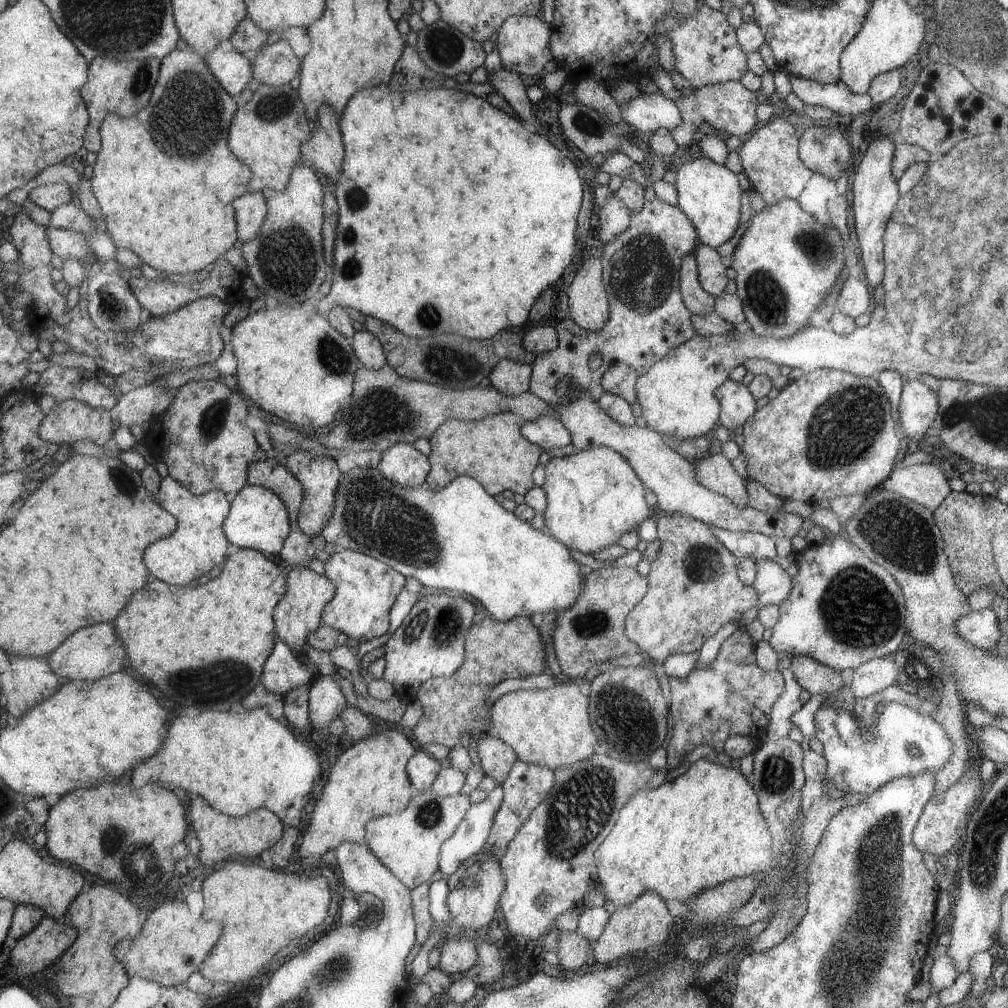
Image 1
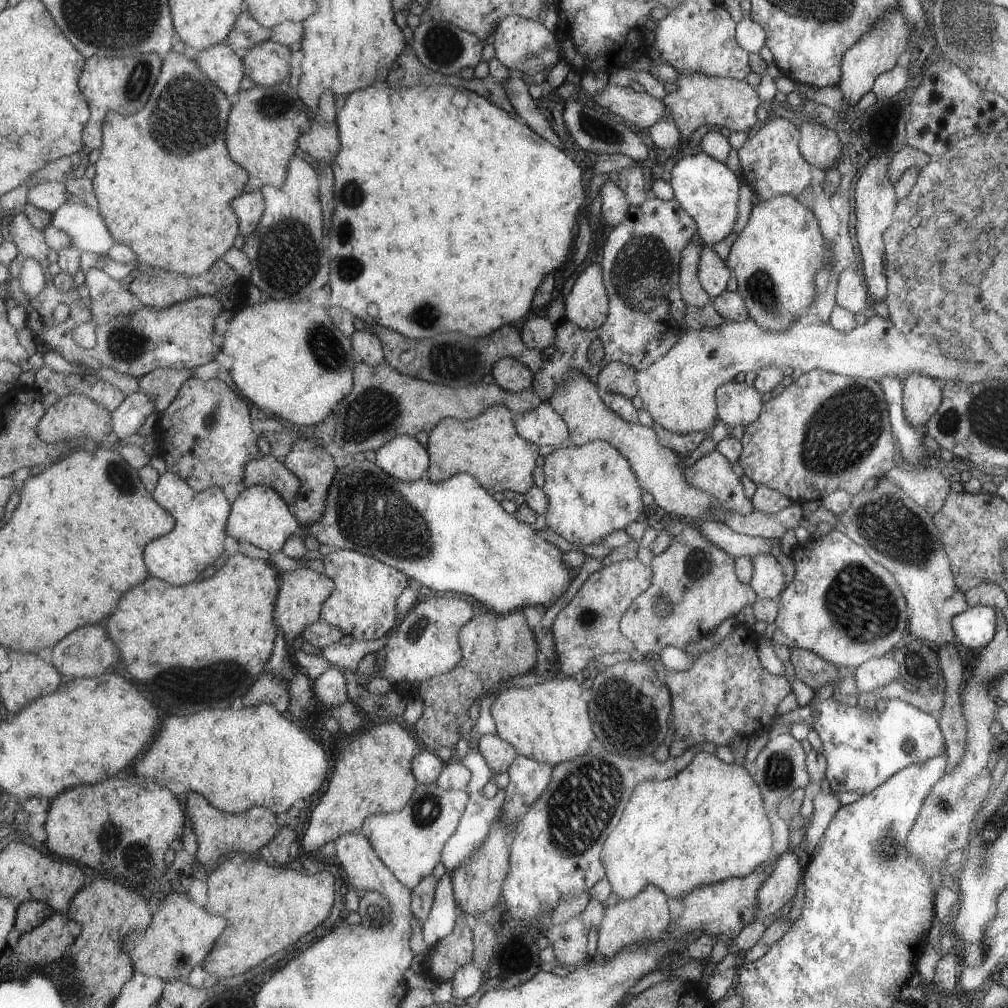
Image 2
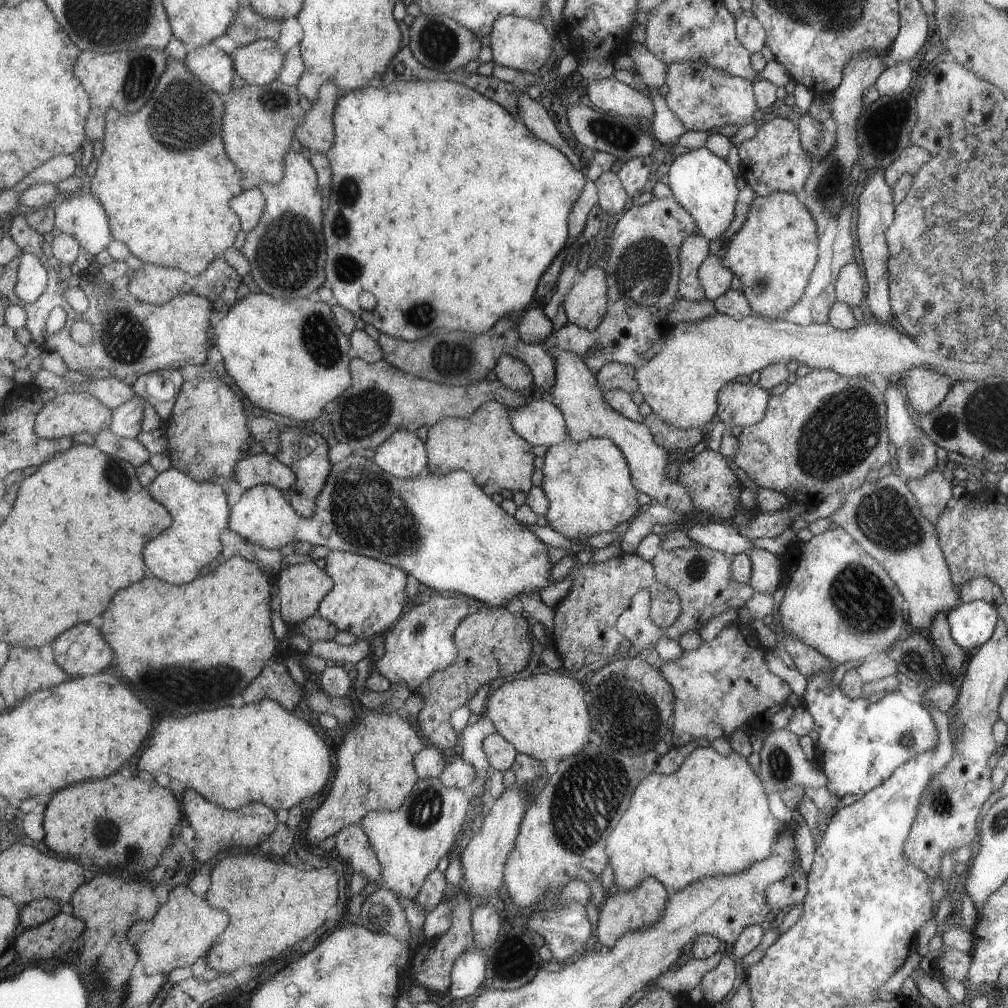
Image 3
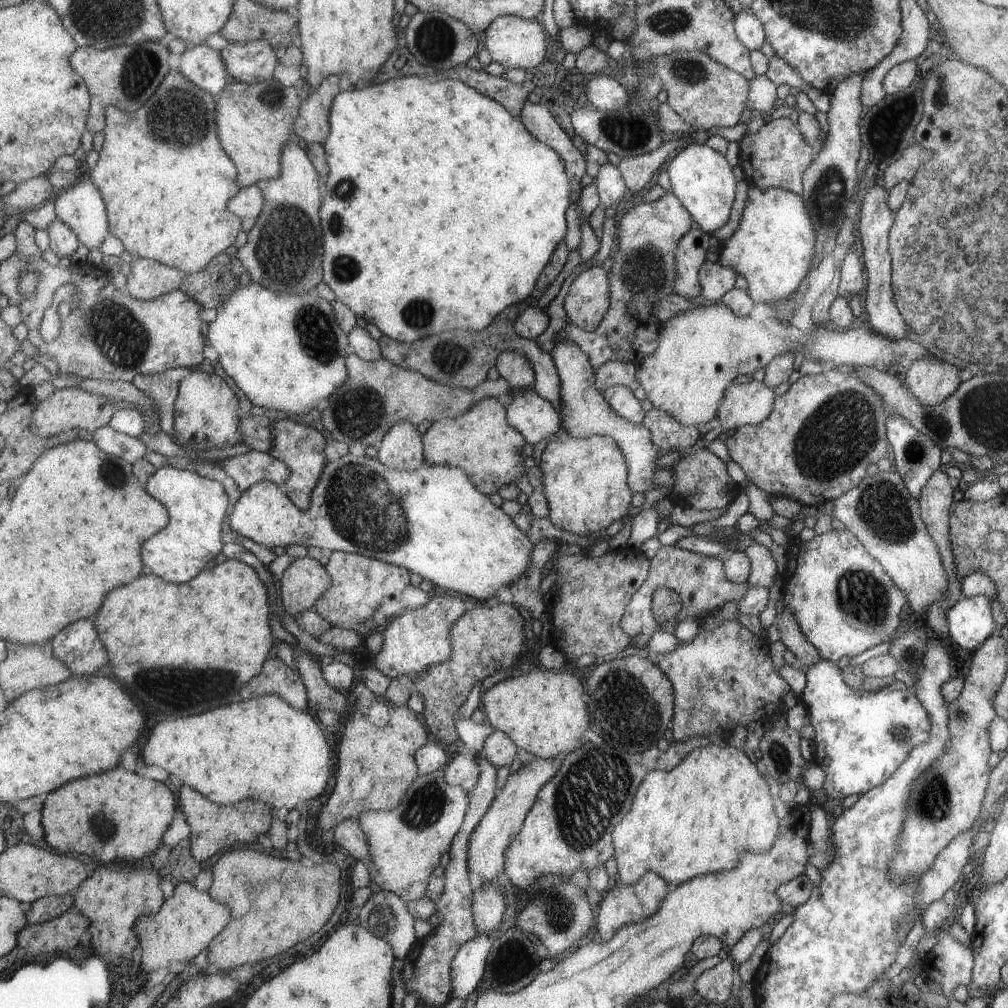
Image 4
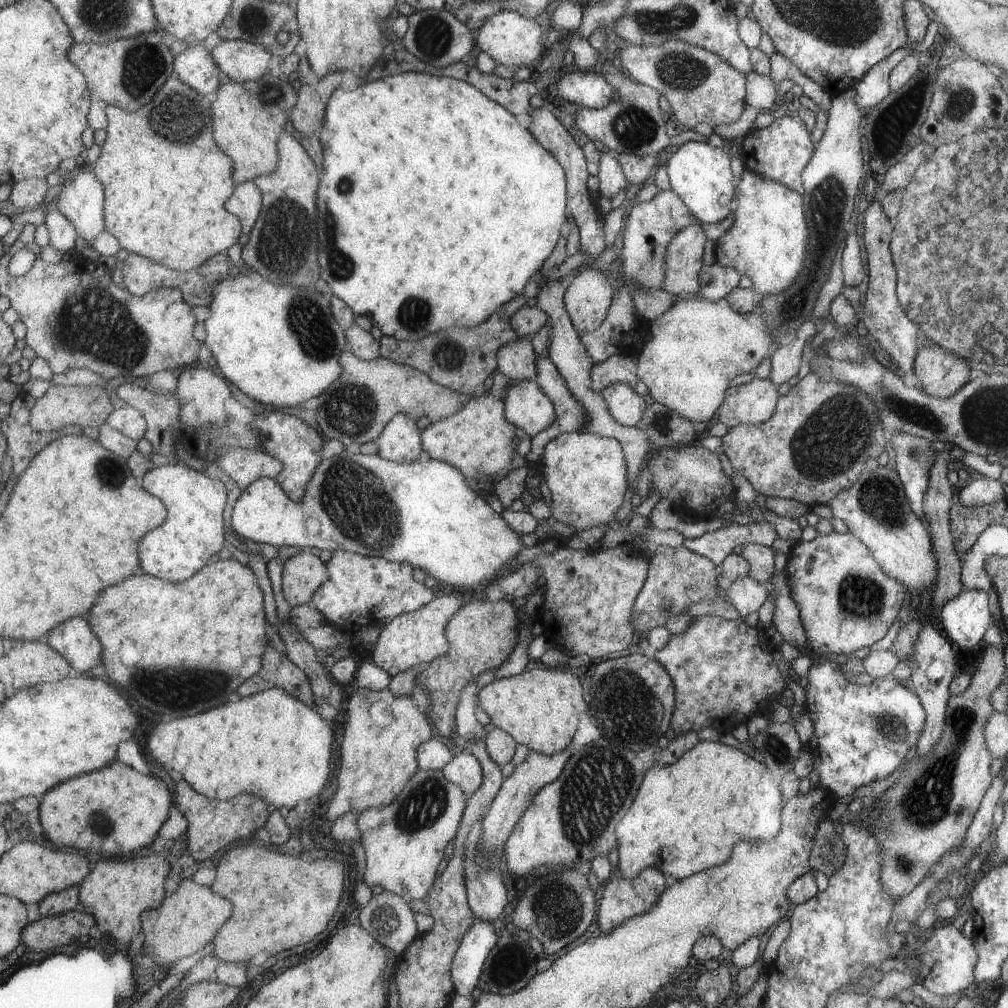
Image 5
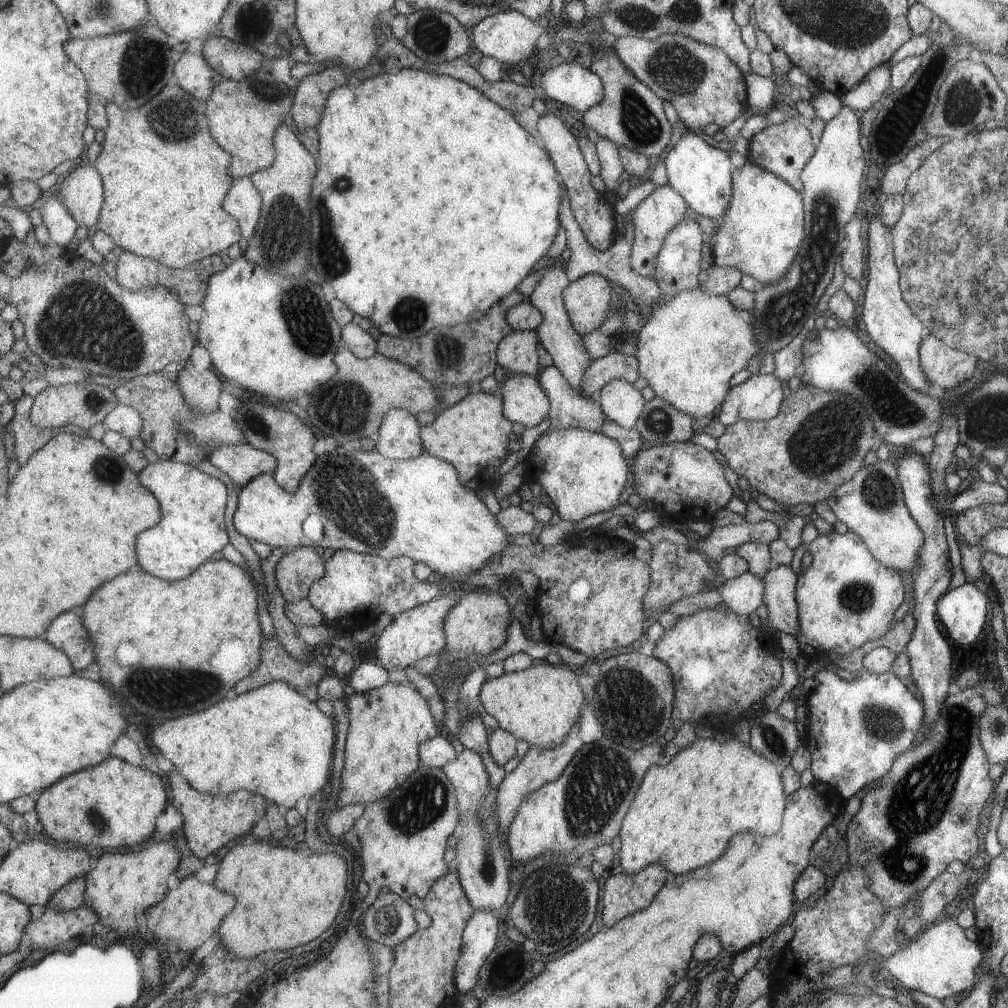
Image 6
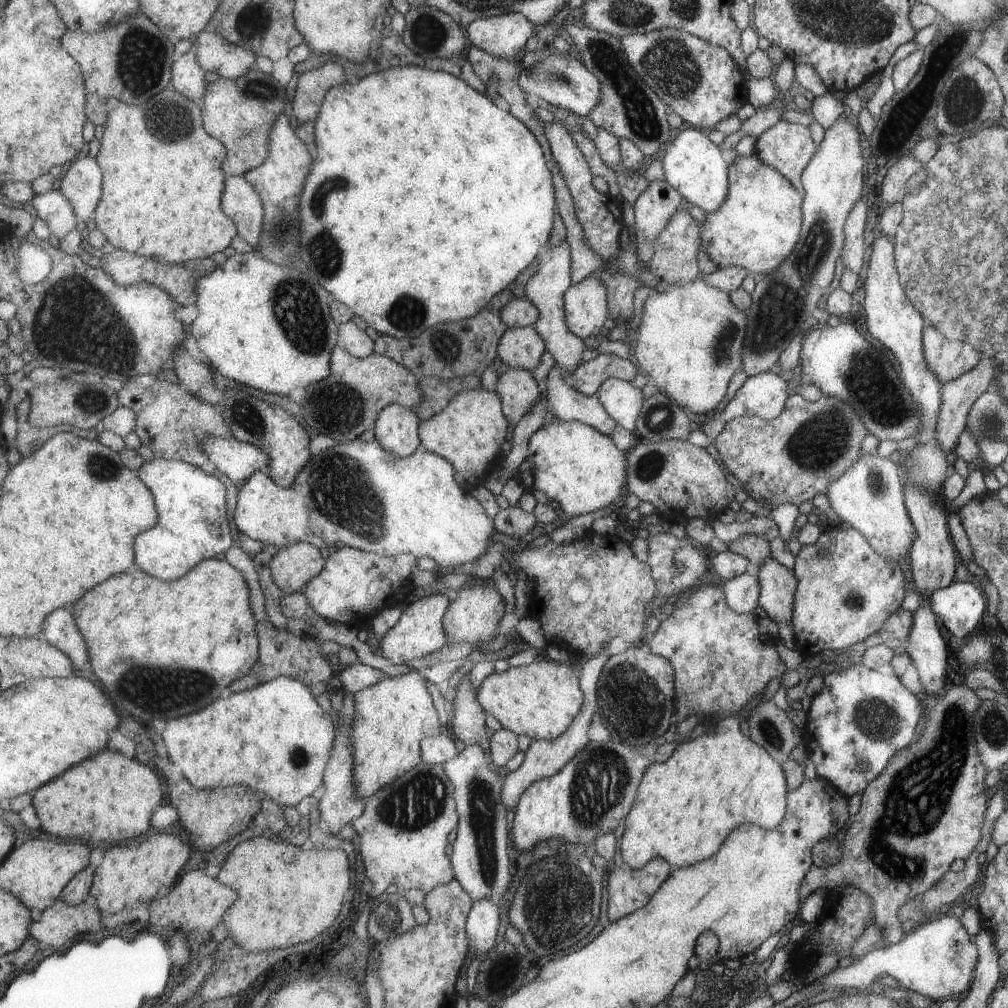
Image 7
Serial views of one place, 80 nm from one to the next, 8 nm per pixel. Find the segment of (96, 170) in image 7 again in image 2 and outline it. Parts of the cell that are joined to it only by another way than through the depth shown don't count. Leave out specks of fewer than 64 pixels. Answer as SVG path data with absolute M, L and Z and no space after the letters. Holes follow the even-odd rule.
M67 201L52 213L50 224L67 231L73 244L82 251L108 255L116 243L100 209L91 208L81 201Z

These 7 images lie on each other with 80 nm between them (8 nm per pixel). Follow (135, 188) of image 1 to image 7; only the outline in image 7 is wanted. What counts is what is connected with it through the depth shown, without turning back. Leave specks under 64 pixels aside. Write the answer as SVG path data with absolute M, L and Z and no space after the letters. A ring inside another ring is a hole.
M167 88L147 104L130 105L121 102L116 98L108 100L108 122L104 126L101 148L97 154L96 161L102 168L104 174L102 197L99 206L94 210L94 220L96 226L101 232L105 233L108 242L117 249L125 249L136 255L154 258L163 264L181 264L187 263L191 259L204 259L205 257L221 252L231 246L233 238L239 236L238 224L223 210L222 198L226 191L226 180L228 175L223 169L225 159L228 155L228 148L219 139L209 134L205 130L204 116L200 103L192 101L184 94L177 92L173 88Z

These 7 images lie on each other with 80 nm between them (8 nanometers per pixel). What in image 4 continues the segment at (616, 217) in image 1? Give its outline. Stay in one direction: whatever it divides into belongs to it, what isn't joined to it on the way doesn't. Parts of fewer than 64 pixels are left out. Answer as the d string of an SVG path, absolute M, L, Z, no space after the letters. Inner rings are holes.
M609 162L598 168L593 183L596 186L598 201L605 209L608 206L616 206L625 194L624 177L621 176L620 169Z

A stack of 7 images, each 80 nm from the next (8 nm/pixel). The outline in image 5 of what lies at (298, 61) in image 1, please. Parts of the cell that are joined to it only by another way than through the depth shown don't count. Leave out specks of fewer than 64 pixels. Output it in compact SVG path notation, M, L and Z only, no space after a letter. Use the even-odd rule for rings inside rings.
M222 39L211 51L220 69L237 82L259 80L271 72L272 52L259 43Z

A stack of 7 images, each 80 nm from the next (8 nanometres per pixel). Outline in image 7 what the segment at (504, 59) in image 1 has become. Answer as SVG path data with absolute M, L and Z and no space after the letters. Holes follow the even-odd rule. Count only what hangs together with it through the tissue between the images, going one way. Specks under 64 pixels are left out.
M520 12L474 20L467 28L471 44L500 59L513 59L533 34L533 22Z

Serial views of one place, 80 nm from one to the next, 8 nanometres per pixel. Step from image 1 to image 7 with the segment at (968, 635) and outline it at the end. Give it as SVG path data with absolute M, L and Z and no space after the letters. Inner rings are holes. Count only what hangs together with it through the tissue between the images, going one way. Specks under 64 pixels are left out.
M953 581L945 588L934 590L928 601L932 611L955 638L967 638L986 614L985 598L977 592L973 581Z

